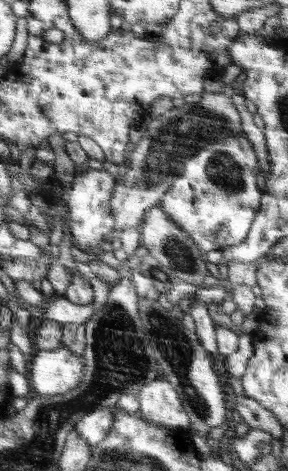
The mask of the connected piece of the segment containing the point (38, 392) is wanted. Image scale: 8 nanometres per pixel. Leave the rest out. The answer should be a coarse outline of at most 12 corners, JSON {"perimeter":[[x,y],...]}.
{"perimeter":[[61,344],[33,355],[32,396],[77,388],[83,357]]}

